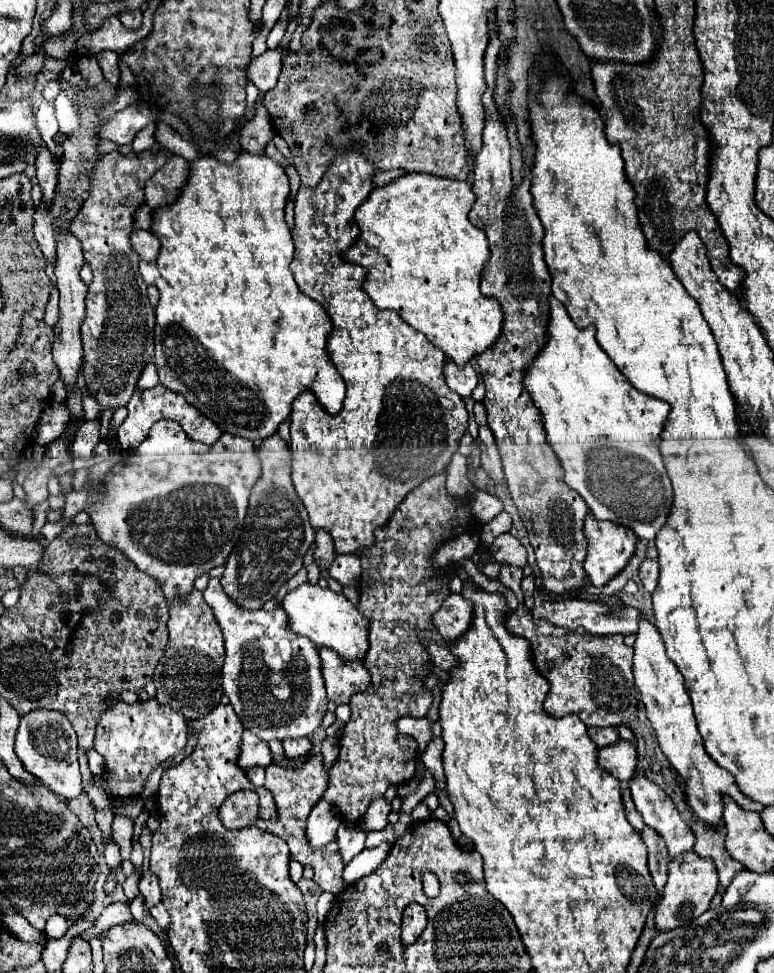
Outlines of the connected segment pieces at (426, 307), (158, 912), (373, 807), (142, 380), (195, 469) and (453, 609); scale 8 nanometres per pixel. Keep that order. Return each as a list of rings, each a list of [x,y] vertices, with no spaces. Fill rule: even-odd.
[[[405,174],[403,178],[397,178],[381,188],[373,188],[369,198],[363,202],[361,208],[357,208],[355,212],[355,222],[359,226],[359,238],[353,242],[353,246],[345,252],[341,252],[341,258],[345,262],[351,262],[351,264],[357,264],[357,266],[365,266],[367,270],[367,276],[365,276],[365,284],[363,288],[367,288],[367,294],[369,298],[375,302],[375,306],[379,310],[395,310],[411,328],[423,332],[435,346],[439,346],[443,350],[443,354],[447,358],[451,358],[457,366],[465,366],[475,354],[479,352],[485,352],[495,340],[497,336],[501,334],[501,326],[503,326],[503,314],[501,314],[501,306],[495,302],[495,300],[489,300],[487,296],[481,294],[479,290],[479,280],[481,280],[481,270],[489,258],[489,244],[487,244],[487,236],[483,230],[475,228],[467,214],[471,210],[475,202],[475,194],[471,190],[471,186],[467,182],[459,182],[459,180],[451,180],[451,178],[441,178],[441,176],[433,176],[433,174]]]
[[[159,902],[157,906],[153,906],[153,910],[151,910],[151,916],[157,920],[157,924],[159,924],[163,930],[169,930],[169,924],[171,924],[171,916],[169,916],[169,912],[165,910],[163,902]]]
[[[383,796],[375,798],[361,818],[361,828],[365,832],[369,830],[383,830],[387,826],[387,814],[391,812],[391,802],[387,802]]]
[[[147,364],[137,380],[137,388],[145,390],[145,388],[155,388],[159,384],[159,378],[157,378],[157,370],[155,370],[155,364]]]
[[[159,420],[151,426],[149,436],[137,448],[125,452],[125,458],[101,480],[89,482],[91,488],[85,510],[97,536],[105,544],[119,548],[141,572],[155,578],[167,604],[171,604],[191,594],[195,578],[227,562],[243,528],[251,488],[259,478],[261,462],[253,442],[237,438],[235,434],[223,434],[215,444],[207,446],[191,440],[179,422]]]
[[[449,594],[435,614],[435,630],[451,642],[463,636],[473,622],[473,604],[461,594]]]

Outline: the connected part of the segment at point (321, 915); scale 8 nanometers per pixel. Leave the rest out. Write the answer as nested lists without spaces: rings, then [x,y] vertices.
[[[323,892],[317,902],[317,917],[319,922],[326,922],[327,916],[331,910],[331,906],[335,896],[329,892]]]

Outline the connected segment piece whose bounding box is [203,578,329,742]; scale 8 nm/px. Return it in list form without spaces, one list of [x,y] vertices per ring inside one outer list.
[[[211,578],[207,590],[203,592],[205,602],[211,606],[215,620],[223,632],[225,638],[225,664],[223,664],[223,690],[229,696],[235,714],[243,722],[247,730],[265,742],[269,740],[283,740],[283,738],[301,738],[301,736],[311,736],[319,726],[321,720],[327,712],[327,692],[325,692],[325,682],[321,674],[321,660],[319,660],[319,650],[309,642],[309,638],[299,636],[289,630],[289,618],[285,616],[283,608],[277,608],[275,612],[265,612],[265,610],[245,610],[241,608],[235,600],[231,600],[219,578]]]

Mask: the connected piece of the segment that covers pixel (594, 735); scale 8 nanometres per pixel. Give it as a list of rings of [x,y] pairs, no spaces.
[[[589,728],[587,734],[591,736],[591,740],[593,740],[599,748],[609,746],[609,744],[613,744],[613,742],[619,740],[619,732],[617,732],[617,728],[601,728],[601,730],[597,730],[597,728]]]

